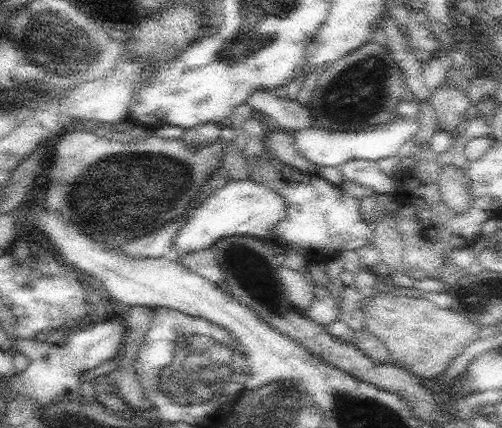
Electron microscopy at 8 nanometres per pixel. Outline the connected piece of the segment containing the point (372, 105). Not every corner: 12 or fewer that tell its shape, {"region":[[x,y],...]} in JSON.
{"region":[[373,39],[318,76],[310,128],[360,132],[417,100]]}

